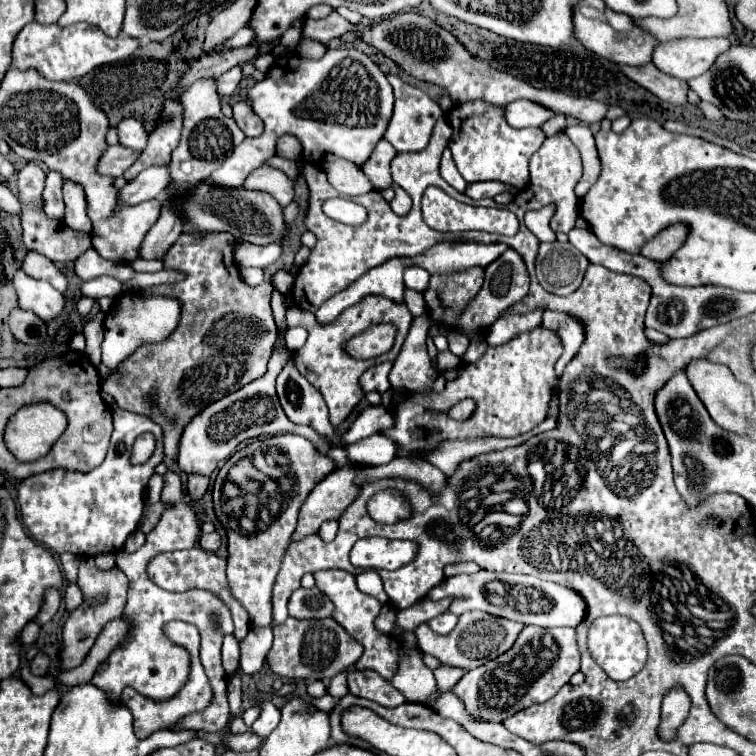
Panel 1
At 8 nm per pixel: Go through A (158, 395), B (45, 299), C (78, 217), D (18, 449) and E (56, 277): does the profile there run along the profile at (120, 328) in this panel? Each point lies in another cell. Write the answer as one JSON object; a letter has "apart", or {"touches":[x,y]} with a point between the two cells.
{"A":{"touches":[166,336]},"B":"apart","C":"apart","D":"apart","E":"apart"}

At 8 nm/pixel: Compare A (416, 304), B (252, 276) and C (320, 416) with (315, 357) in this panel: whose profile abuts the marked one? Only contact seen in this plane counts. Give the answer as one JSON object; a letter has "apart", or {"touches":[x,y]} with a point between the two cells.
{"A":{"touches":[408,309]},"B":"apart","C":{"touches":[315,388]}}

